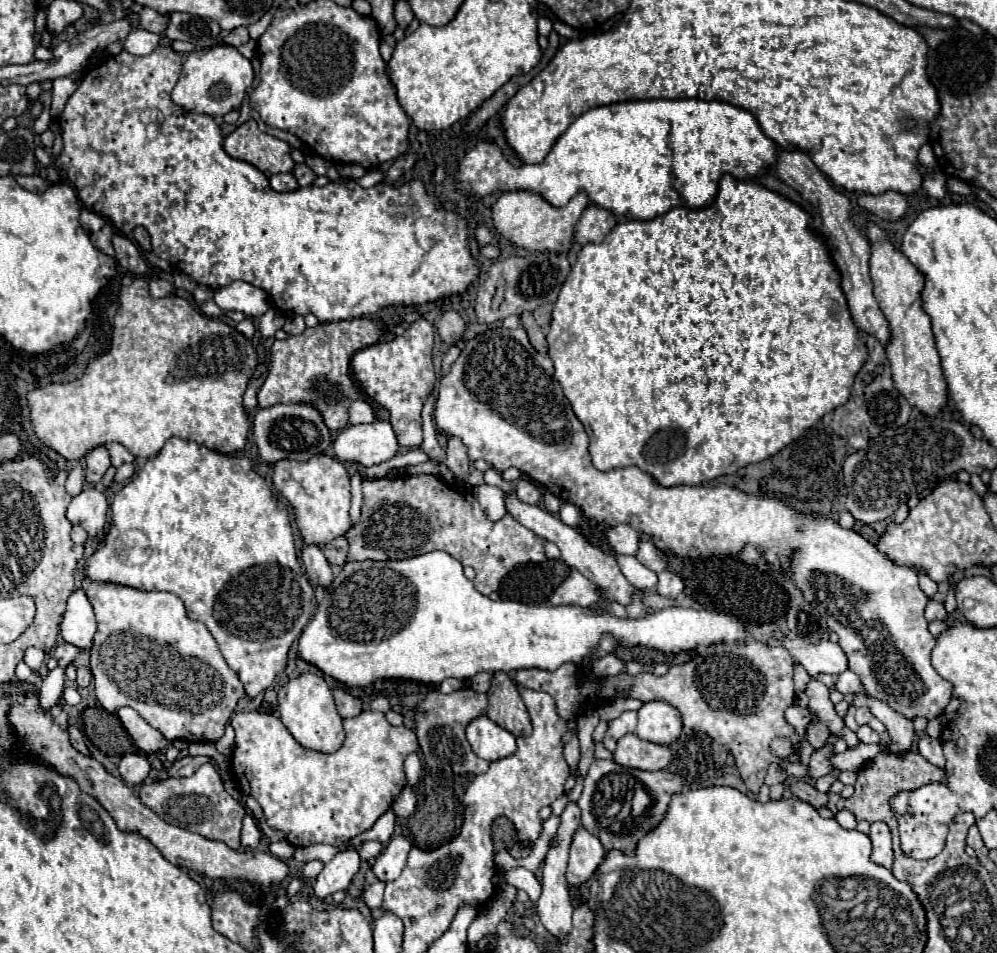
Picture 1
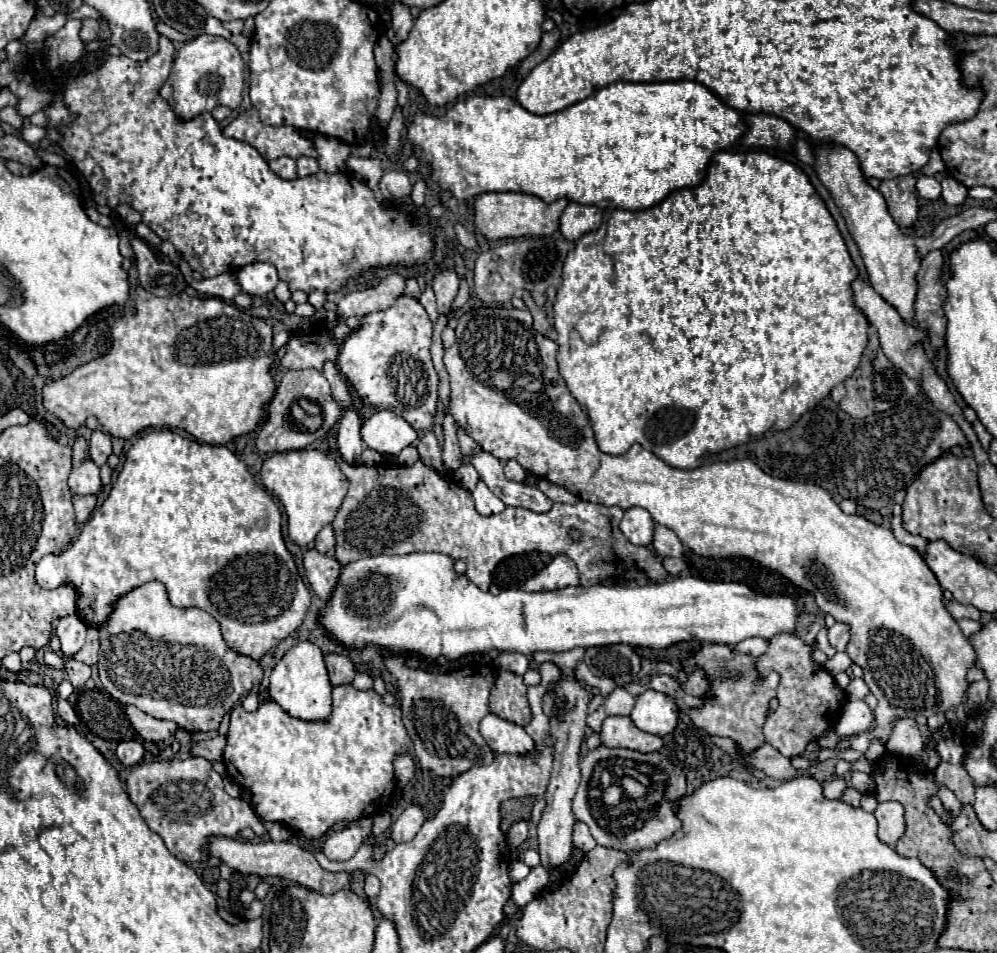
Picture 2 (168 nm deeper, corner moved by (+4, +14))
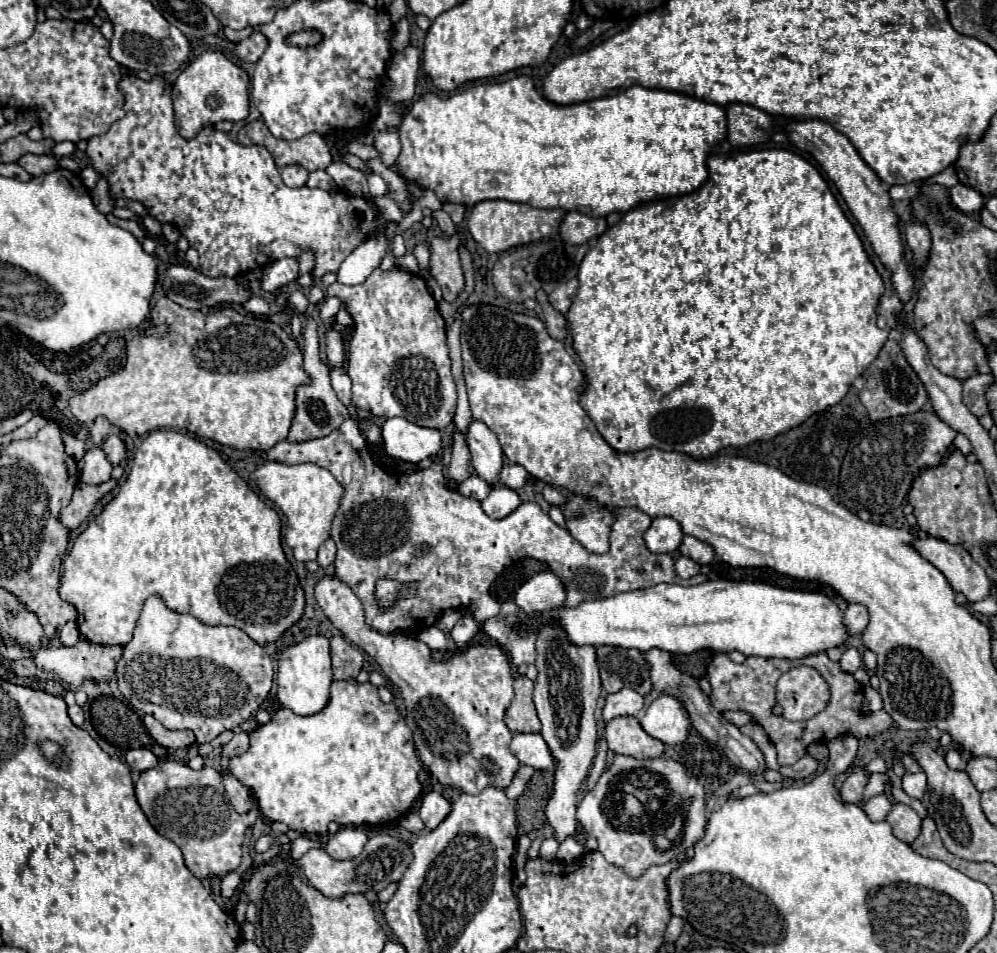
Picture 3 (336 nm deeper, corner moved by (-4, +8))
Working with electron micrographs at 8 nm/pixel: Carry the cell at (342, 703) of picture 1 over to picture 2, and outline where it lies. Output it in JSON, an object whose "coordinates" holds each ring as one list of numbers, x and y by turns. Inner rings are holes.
{"coordinates":[[325,654,325,664,329,670,329,680,333,686,349,684,355,676,355,666,349,656,343,654]]}

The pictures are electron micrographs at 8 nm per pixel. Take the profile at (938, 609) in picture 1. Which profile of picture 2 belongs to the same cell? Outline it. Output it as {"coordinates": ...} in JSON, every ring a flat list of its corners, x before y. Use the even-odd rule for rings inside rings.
{"coordinates":[[949,602,947,604,947,610,955,616,955,618,971,618,971,620,981,620,981,612,973,606,963,606,959,602]]}

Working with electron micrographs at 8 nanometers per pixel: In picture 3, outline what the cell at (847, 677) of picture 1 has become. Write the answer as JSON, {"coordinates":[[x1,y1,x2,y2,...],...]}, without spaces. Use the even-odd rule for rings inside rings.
{"coordinates":[[847,648,847,650,843,652,839,664,841,664,841,670,843,670,843,672,853,674,855,670,859,670,859,668,863,666,863,662,861,662,861,654,859,654,855,648]]}

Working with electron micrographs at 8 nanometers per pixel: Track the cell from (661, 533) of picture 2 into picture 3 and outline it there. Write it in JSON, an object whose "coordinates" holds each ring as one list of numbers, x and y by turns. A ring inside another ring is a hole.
{"coordinates":[[683,536,683,542,679,546,679,554,695,560,697,564,711,564,715,552,709,544,693,538,693,536]]}

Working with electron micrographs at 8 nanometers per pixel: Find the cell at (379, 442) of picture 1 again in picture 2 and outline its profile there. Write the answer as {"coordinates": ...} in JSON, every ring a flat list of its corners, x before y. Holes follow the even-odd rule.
{"coordinates":[[379,410,361,426,363,442,381,454,399,454,405,446,413,444,419,436,399,414]]}

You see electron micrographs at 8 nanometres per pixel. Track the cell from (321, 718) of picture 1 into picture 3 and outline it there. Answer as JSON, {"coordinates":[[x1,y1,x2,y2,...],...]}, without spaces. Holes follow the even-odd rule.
{"coordinates":[[309,636,299,644,285,648,279,654,277,666,277,698,279,702,293,710,297,716,313,716,321,712,329,702,329,686,333,682,331,658,329,658,329,640,323,636]]}

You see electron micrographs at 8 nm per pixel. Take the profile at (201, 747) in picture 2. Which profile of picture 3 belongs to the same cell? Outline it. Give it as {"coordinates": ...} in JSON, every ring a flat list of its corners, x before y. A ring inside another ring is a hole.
{"coordinates":[[239,732,239,734,233,736,233,740,231,740,229,744,223,746,221,756,227,756,227,758,239,756,239,754,243,754,247,748,249,748,249,736,247,736,247,732]]}

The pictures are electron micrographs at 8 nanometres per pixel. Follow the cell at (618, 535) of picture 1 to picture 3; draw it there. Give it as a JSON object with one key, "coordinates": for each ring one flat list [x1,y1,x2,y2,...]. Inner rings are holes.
{"coordinates":[[667,516,653,518,651,526,643,534,643,540,651,552,665,552,665,554,675,552,677,546,681,544,681,538,683,538,681,526]]}

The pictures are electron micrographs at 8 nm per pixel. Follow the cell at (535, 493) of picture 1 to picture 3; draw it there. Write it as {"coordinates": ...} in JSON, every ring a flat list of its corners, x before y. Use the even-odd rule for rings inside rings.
{"coordinates":[[505,464,499,474,499,482,511,490,521,490,527,482,527,470,519,464]]}

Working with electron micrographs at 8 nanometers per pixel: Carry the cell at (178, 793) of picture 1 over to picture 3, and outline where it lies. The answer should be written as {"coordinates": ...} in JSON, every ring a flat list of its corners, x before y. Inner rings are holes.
{"coordinates":[[161,762,159,766,141,772,135,782,135,794,147,820,159,834,181,848,185,866,197,878,221,876,241,864,245,832,255,826,259,812,255,808,245,814,237,812,223,786,221,774,215,768,203,766,201,770,191,770,181,762]]}

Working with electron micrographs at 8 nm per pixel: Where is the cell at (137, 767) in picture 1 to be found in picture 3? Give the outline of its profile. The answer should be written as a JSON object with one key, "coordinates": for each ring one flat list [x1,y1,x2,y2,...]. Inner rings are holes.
{"coordinates":[[147,748,129,749,125,754,125,761,131,770,139,770,139,772,157,766,155,754]]}

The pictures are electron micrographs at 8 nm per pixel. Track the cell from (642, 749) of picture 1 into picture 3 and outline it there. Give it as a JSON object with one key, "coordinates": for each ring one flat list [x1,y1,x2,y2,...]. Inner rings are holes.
{"coordinates":[[625,716,615,718,605,726,605,738,607,746,615,754,633,756,633,758,659,758,663,754,663,744,655,738,651,738,637,718]]}

